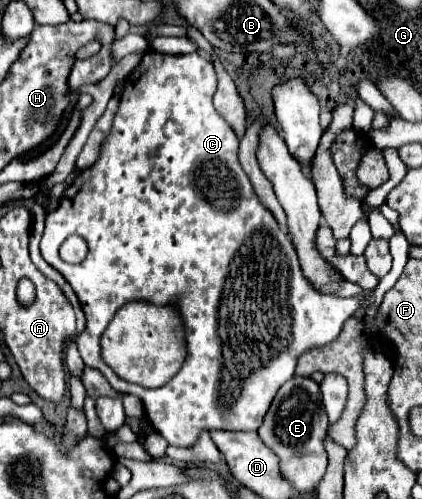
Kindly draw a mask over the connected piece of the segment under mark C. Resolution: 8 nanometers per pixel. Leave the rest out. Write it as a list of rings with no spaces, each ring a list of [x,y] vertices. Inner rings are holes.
[[[146,52],[140,60],[140,64],[130,72],[130,76],[124,82],[124,90],[120,94],[120,106],[112,124],[112,132],[106,138],[104,146],[102,146],[102,154],[98,158],[98,162],[88,168],[82,170],[78,174],[78,178],[70,184],[70,188],[66,190],[66,198],[60,198],[60,204],[54,212],[50,212],[46,216],[46,228],[44,228],[44,236],[40,242],[40,250],[44,260],[54,266],[74,288],[74,292],[80,298],[82,310],[86,314],[86,328],[76,336],[76,344],[80,350],[80,356],[84,360],[86,366],[98,368],[108,382],[112,384],[114,390],[122,392],[122,394],[136,394],[146,410],[146,416],[150,418],[150,424],[168,440],[168,444],[178,446],[178,448],[190,448],[198,442],[200,434],[204,430],[232,430],[232,432],[250,432],[250,430],[258,430],[262,426],[262,420],[278,392],[278,388],[290,380],[294,376],[294,368],[296,368],[296,360],[302,352],[312,350],[312,348],[320,348],[326,346],[328,342],[332,342],[334,338],[338,338],[342,324],[352,318],[358,310],[368,310],[372,306],[370,294],[368,290],[364,290],[362,294],[350,296],[350,298],[320,298],[320,294],[316,294],[312,290],[312,286],[308,286],[308,282],[304,282],[304,276],[300,274],[300,264],[296,262],[296,250],[292,250],[292,242],[288,240],[288,236],[280,230],[278,222],[274,220],[272,212],[268,208],[262,206],[262,202],[258,200],[248,176],[244,174],[244,170],[238,164],[238,136],[234,134],[234,130],[228,126],[228,122],[216,112],[214,104],[212,104],[212,96],[216,92],[216,70],[214,66],[204,60],[202,56],[198,56],[198,52],[192,54],[182,54],[182,56],[168,56],[168,54],[160,54],[160,52]],[[70,234],[78,234],[88,242],[88,256],[82,264],[68,264],[58,256],[58,248],[64,242],[66,236]],[[131,300],[147,300],[158,306],[164,306],[168,303],[175,305],[180,310],[180,318],[184,324],[184,332],[186,332],[186,360],[182,364],[182,368],[178,370],[178,374],[164,384],[162,388],[142,388],[138,384],[130,384],[122,378],[118,378],[114,374],[114,370],[104,362],[102,358],[102,348],[98,348],[98,338],[102,336],[102,332],[106,330],[106,326],[112,320],[114,310],[118,310],[125,303]]]

